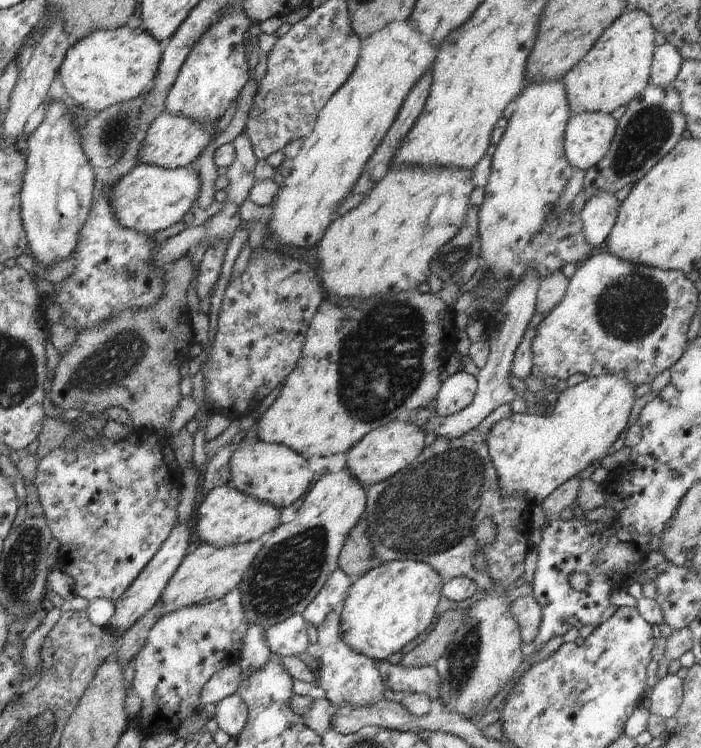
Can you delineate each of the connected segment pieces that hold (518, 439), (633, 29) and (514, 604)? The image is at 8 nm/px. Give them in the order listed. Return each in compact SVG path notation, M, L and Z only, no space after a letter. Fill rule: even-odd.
M616 375L588 377L576 387L567 387L560 393L550 416L543 416L540 412L514 413L493 424L487 432L487 445L498 475L501 498L520 495L533 506L540 506L561 484L578 476L578 472L582 472L596 460L604 458L628 426L630 410L637 398L635 388L632 383Z
M625 10L592 45L574 68L562 78L570 116L582 113L610 113L626 106L649 85L651 62L659 35L653 29L650 17L641 10Z
M532 595L517 597L510 603L509 611L520 627L521 641L524 644L533 642L543 617L536 599Z

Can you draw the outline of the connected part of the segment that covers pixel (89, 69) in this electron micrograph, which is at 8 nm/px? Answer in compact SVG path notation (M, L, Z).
M127 25L112 30L101 30L90 33L69 47L58 70L66 100L78 111L101 111L116 103L126 102L148 91L153 86L159 64L161 63L160 43L144 29L135 30Z

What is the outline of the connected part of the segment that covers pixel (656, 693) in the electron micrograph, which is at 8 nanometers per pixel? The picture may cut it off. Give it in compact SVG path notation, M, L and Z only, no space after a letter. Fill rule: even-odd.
M668 673L650 690L647 705L652 714L667 719L675 716L682 701L683 680L676 674Z

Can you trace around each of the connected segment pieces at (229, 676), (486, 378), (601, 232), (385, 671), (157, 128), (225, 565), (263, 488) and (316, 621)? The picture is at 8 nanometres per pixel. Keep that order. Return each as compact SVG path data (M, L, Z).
M232 663L224 666L212 675L212 678L206 683L200 695L200 710L206 704L218 704L227 696L236 694L241 679L241 666L238 663Z
M528 269L525 277L518 281L518 284L511 288L502 308L496 313L494 326L490 328L489 355L487 363L479 370L475 376L477 378L477 391L473 401L460 412L445 416L431 418L422 430L427 434L436 433L437 438L442 436L449 439L459 439L473 428L476 428L493 410L511 402L517 397L516 388L511 385L511 364L515 350L522 342L523 336L527 332L532 316L534 316L539 289L539 276L534 271Z
M611 192L591 196L580 212L583 233L594 250L602 249L617 219L621 202Z
M376 661L376 668L385 682L385 688L394 692L424 693L432 700L439 699L440 677L433 665L403 667L388 661Z
M164 112L149 124L137 152L138 162L142 165L159 166L165 169L188 167L204 150L215 132L216 124L203 125L188 117Z
M262 537L255 541L221 549L202 543L194 552L188 553L160 595L160 617L184 607L215 601L226 596L242 580L244 573L252 564L256 553L260 552L265 540L265 537Z
M252 438L252 443L238 449L232 455L230 485L256 500L283 509L294 504L309 491L314 473L308 469L308 460L292 448L278 443L265 443Z
M340 569L334 570L327 578L324 588L306 610L302 612L303 619L307 624L312 624L317 630L324 624L326 617L342 602L344 602L350 585L351 577Z

